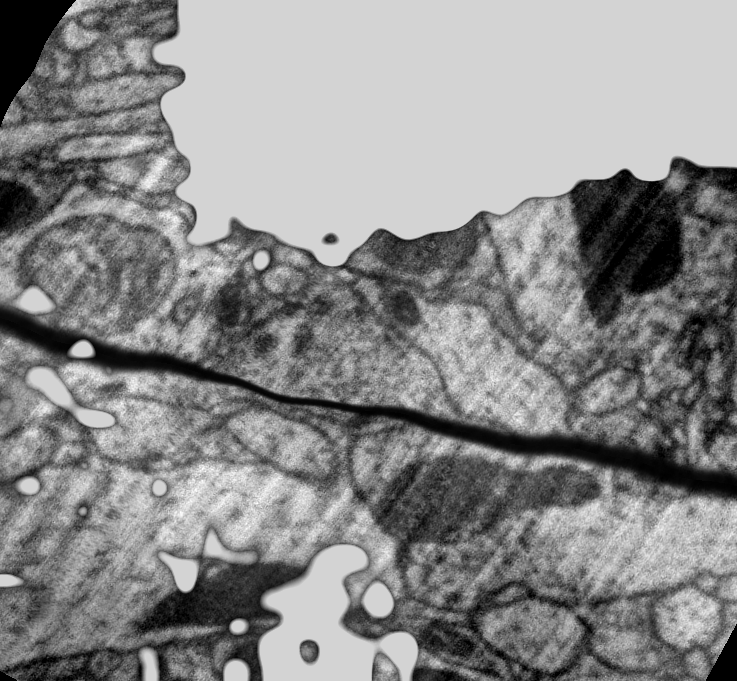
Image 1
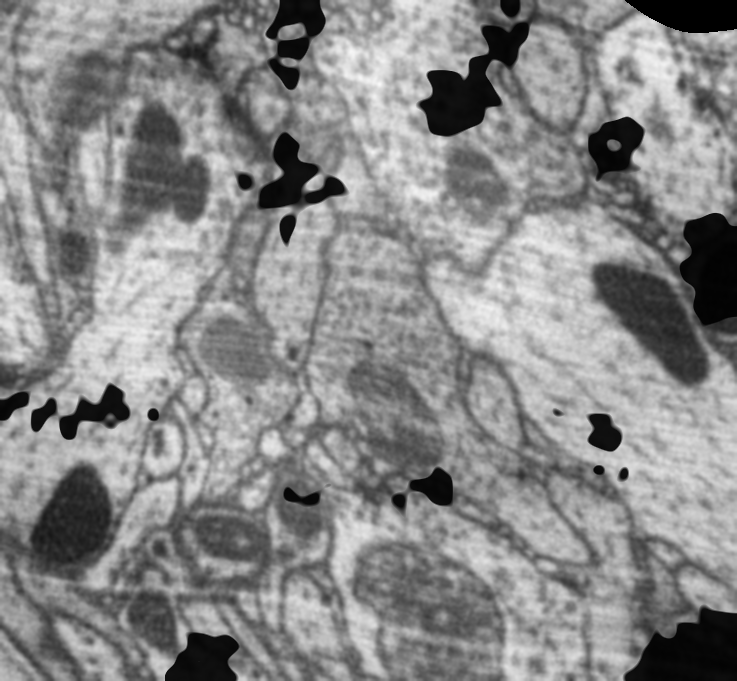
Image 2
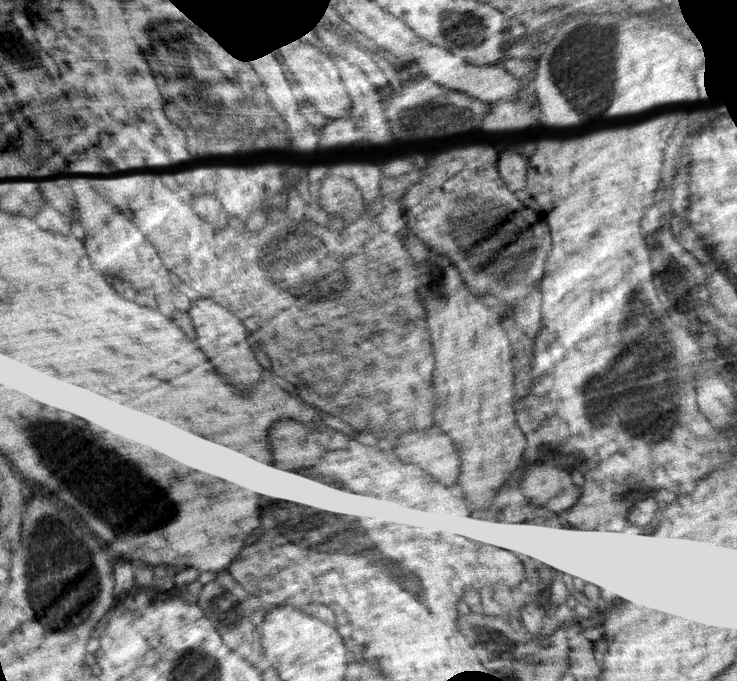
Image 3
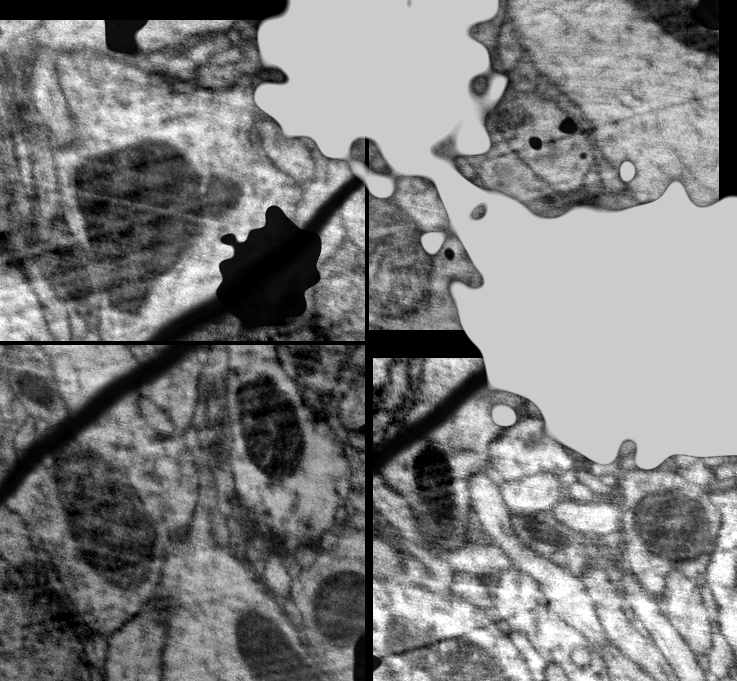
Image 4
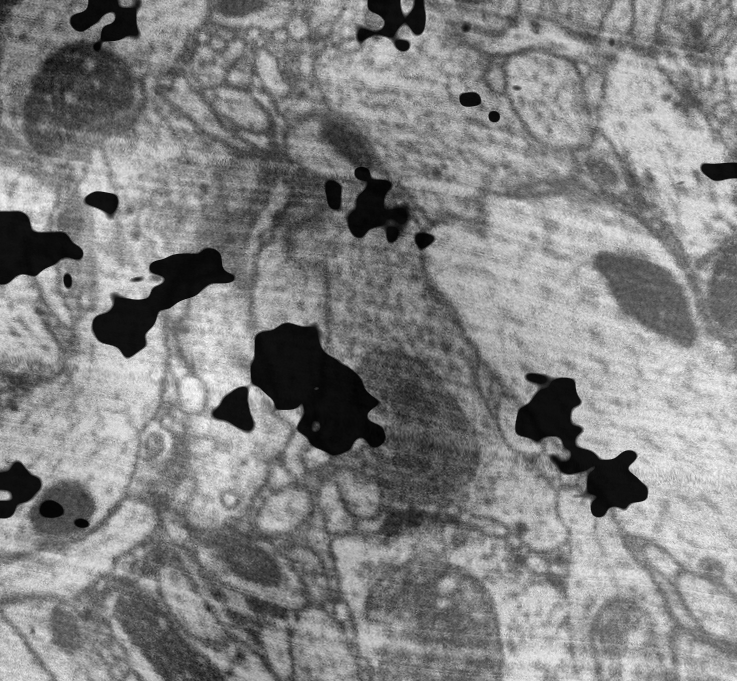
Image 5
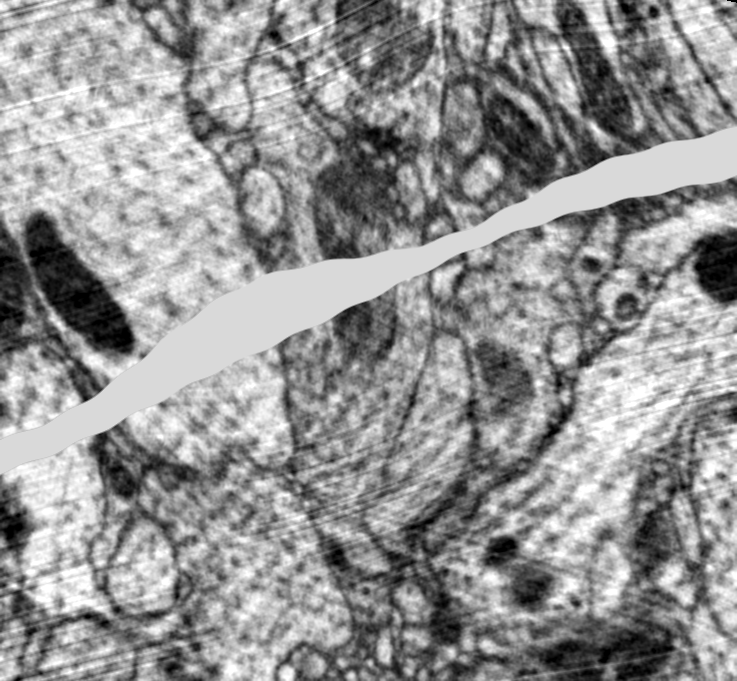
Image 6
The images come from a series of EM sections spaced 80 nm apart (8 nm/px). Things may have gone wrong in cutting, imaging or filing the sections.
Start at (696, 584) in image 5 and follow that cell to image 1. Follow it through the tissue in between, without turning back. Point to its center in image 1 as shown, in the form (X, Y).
(26, 450)

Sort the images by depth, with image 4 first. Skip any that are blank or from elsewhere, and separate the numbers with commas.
4, 1, 3, 2, 6, 5

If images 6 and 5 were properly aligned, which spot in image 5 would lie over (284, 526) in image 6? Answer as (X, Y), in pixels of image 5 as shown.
(416, 169)

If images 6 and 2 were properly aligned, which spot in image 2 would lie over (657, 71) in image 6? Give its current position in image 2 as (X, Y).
(104, 675)

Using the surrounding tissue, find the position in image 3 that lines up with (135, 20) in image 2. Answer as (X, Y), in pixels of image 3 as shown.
(706, 501)

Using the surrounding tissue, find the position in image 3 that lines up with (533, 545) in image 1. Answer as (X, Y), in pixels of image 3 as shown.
(356, 594)

